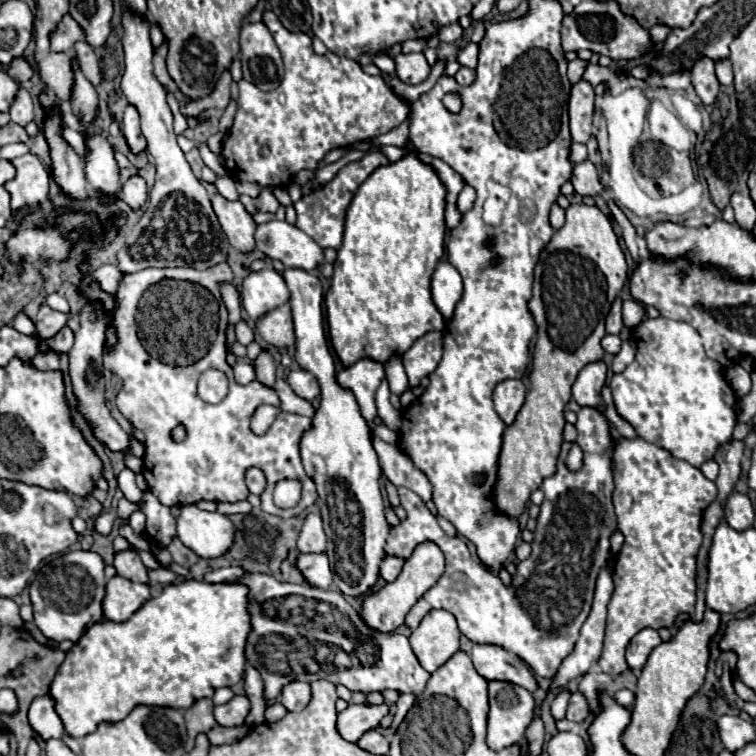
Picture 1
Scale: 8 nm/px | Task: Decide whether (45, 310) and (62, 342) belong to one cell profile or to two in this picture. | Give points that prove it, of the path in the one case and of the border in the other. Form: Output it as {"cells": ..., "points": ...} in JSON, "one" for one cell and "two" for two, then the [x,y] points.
{"cells":"two","points":[[39,339],[51,338],[52,336],[58,334],[58,332],[60,332],[60,330],[62,330],[64,326],[67,326]]}

